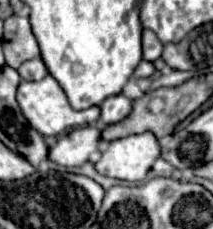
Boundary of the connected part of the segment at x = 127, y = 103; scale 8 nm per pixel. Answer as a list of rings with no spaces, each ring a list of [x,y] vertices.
[[[116,94],[116,96],[110,96],[106,98],[102,104],[100,104],[100,128],[106,128],[110,124],[116,124],[120,120],[124,120],[128,114],[130,114],[130,108],[132,108],[132,100],[128,100],[124,94]]]

